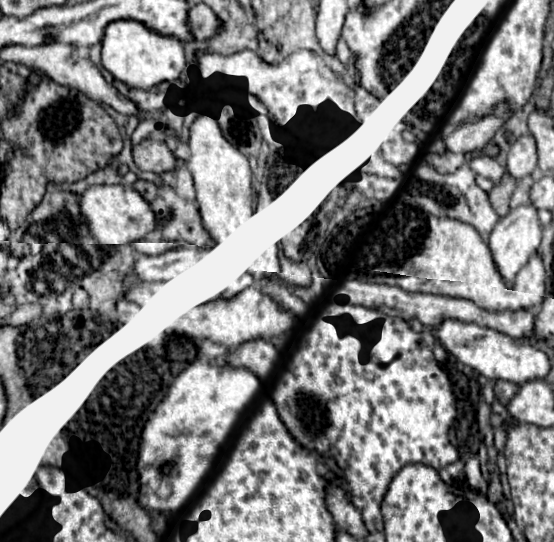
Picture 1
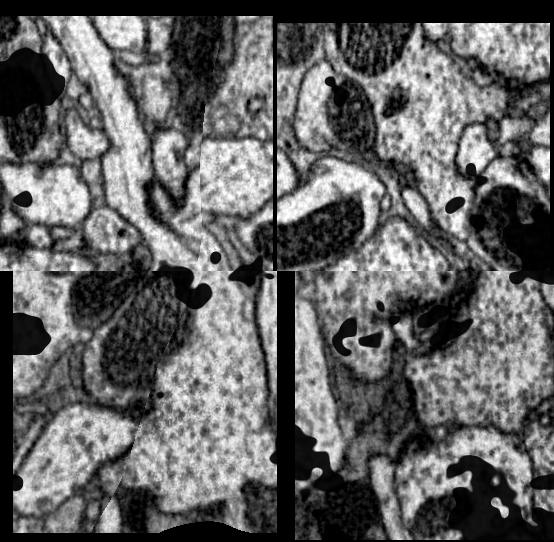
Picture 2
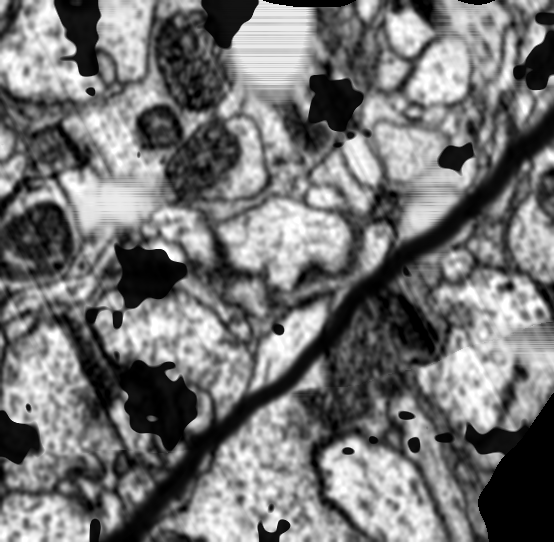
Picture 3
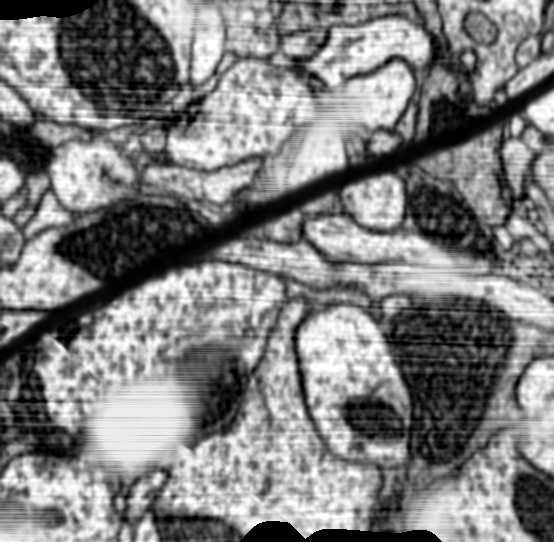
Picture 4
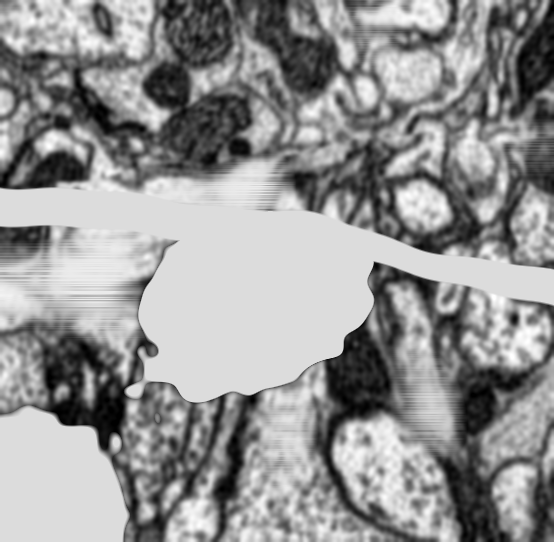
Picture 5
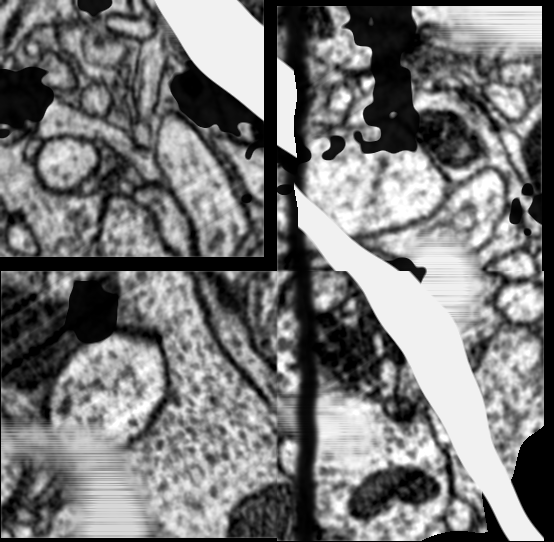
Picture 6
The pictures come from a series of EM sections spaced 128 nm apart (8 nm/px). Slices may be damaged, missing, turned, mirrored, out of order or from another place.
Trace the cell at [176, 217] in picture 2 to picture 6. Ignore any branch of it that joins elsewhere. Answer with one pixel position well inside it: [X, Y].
[345, 185]

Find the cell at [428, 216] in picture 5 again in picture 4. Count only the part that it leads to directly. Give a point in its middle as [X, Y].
[377, 201]

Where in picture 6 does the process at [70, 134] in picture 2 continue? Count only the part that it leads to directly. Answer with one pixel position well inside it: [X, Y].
[96, 100]

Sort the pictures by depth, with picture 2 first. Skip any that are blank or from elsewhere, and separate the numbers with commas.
2, 3, 5, 6, 1, 4

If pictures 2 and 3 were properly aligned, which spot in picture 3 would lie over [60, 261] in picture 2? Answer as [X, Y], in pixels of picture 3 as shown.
[447, 277]

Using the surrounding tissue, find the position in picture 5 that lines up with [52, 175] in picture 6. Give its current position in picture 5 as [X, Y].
[421, 225]

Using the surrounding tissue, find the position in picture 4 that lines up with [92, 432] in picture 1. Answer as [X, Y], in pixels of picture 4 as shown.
[471, 392]

